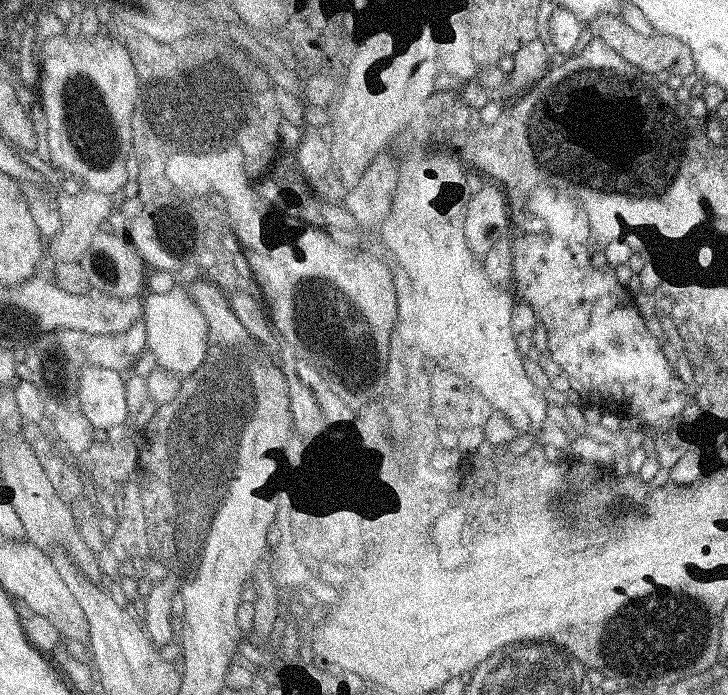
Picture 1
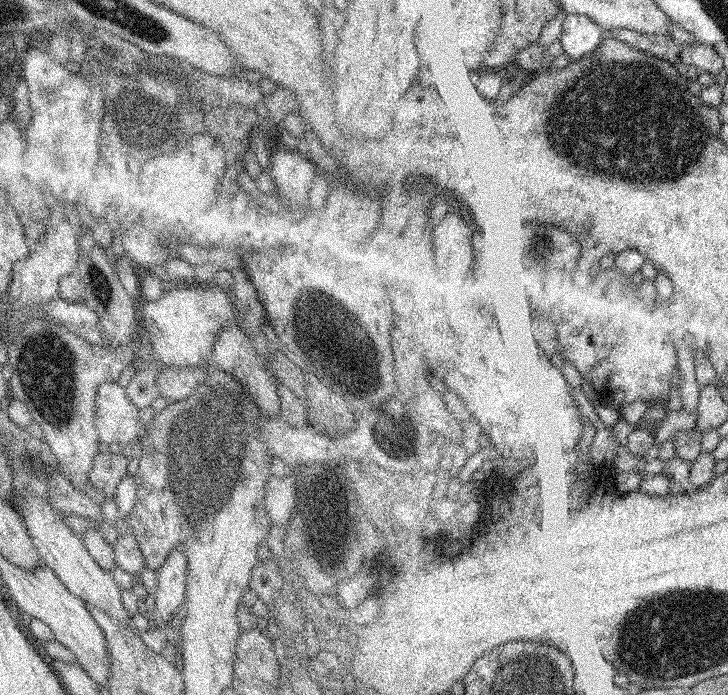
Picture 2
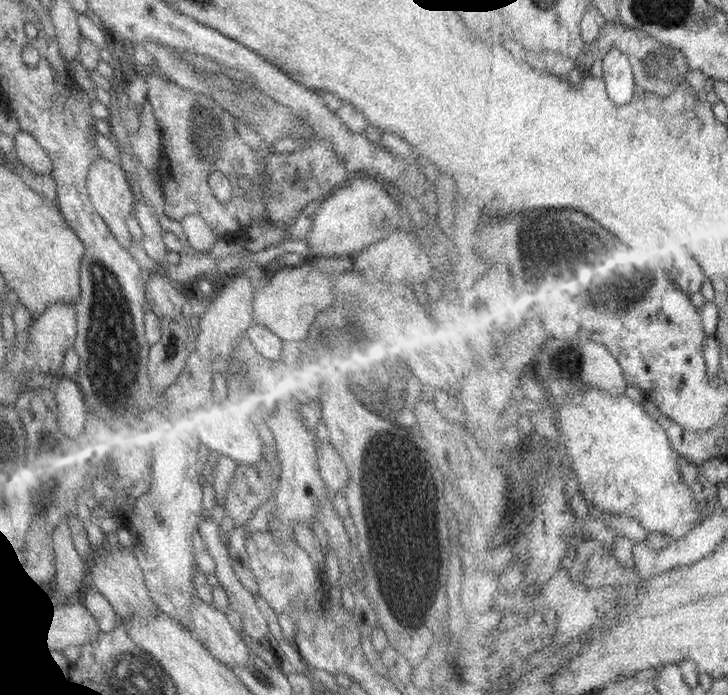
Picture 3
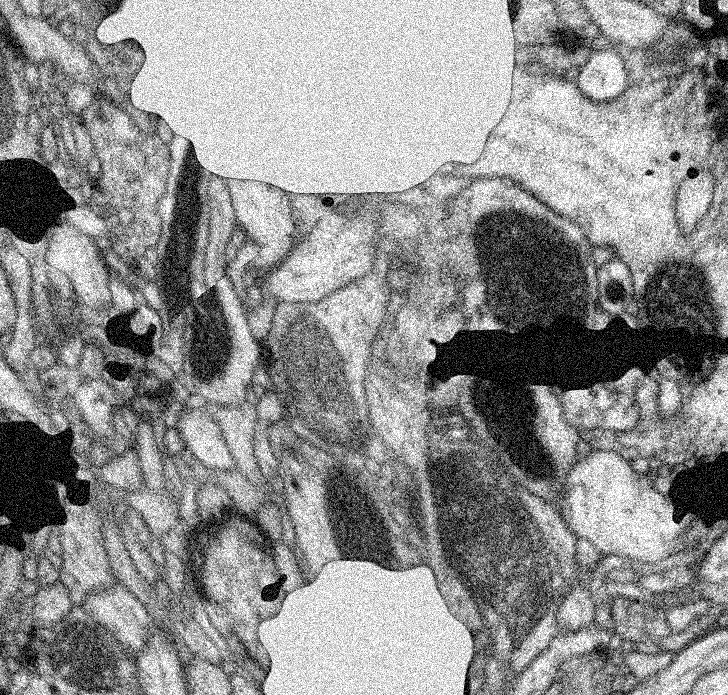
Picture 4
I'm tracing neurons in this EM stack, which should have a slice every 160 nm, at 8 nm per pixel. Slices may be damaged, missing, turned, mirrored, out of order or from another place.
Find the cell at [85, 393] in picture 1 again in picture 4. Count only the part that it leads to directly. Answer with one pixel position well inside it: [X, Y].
[201, 435]

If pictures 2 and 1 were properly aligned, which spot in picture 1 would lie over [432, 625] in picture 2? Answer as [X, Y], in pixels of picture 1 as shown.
[438, 620]

